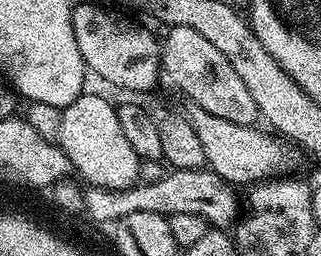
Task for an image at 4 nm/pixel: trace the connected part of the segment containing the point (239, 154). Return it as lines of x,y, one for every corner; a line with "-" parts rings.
191,106
189,110
188,122
192,125
192,129
196,129
196,137
200,137
206,167
227,183
253,185
281,176
285,172
282,170
290,163
291,148
277,134
269,130
257,131
257,126
254,125
245,127
232,121
224,121
224,117
216,117
199,107

